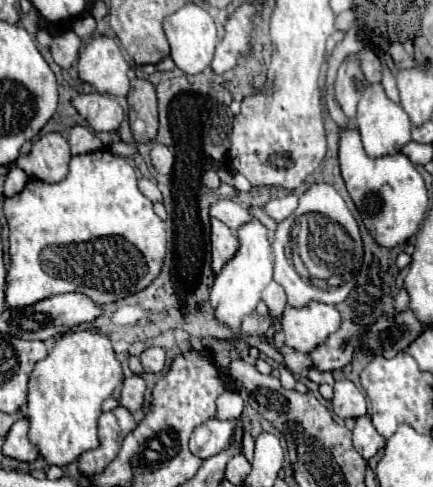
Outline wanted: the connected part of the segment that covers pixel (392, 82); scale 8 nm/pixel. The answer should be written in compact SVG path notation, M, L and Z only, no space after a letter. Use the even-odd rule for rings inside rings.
M386 70L386 72L384 72L382 86L384 86L384 90L386 90L386 94L388 94L388 98L390 98L390 100L394 100L394 102L398 102L398 100L400 100L400 96L398 96L398 88L396 88L396 78L392 76L392 72L390 72L390 70Z

